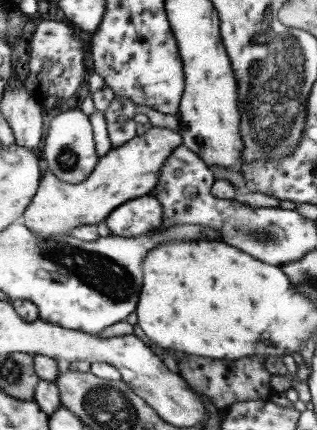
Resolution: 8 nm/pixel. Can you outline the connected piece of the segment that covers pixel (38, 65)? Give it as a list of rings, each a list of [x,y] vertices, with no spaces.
[[[39,21],[36,23],[32,29],[31,29],[31,35],[29,35],[28,39],[28,46],[30,47],[31,51],[29,51],[29,61],[27,61],[27,77],[21,81],[21,85],[23,85],[23,88],[30,94],[30,97],[33,97],[37,103],[39,103],[39,106],[41,106],[41,111],[44,109],[44,111],[48,111],[49,109],[53,107],[59,107],[61,103],[65,103],[65,101],[70,98],[74,93],[77,87],[79,87],[79,83],[81,83],[81,78],[83,75],[83,44],[80,40],[80,32],[74,25],[71,25],[67,21]]]

